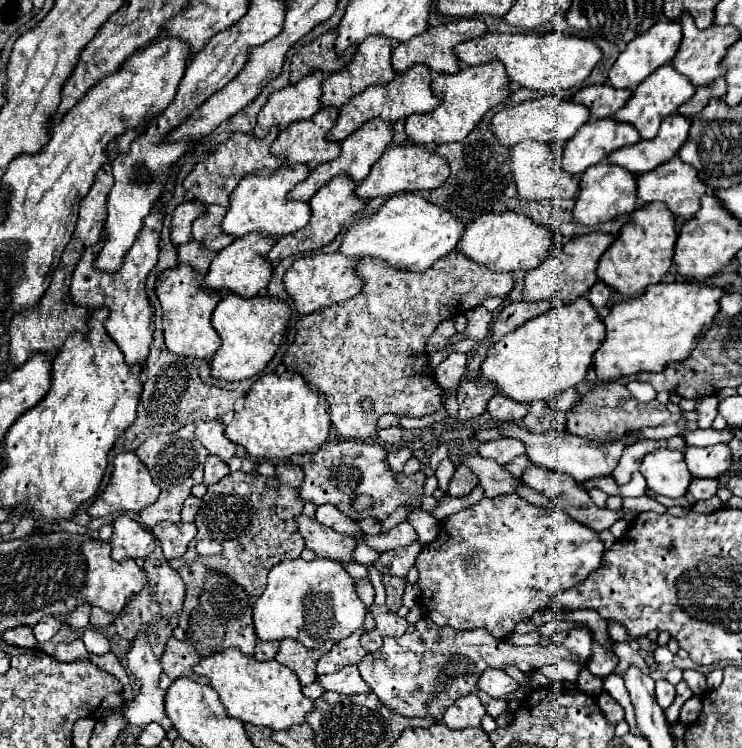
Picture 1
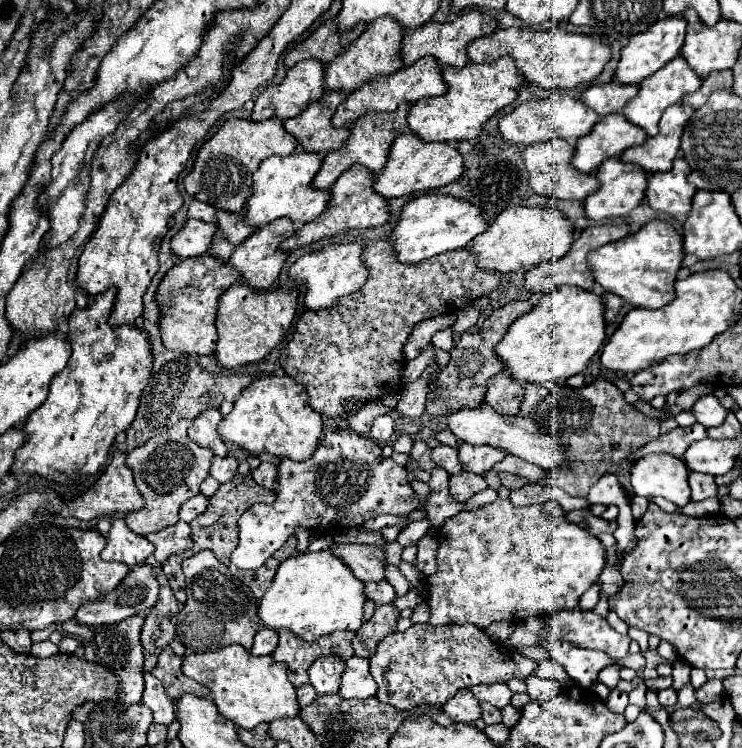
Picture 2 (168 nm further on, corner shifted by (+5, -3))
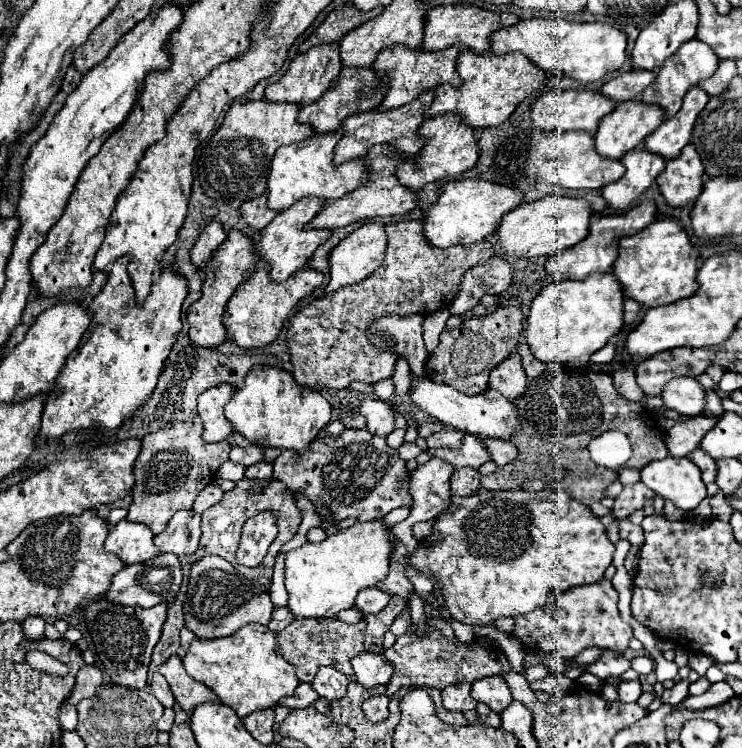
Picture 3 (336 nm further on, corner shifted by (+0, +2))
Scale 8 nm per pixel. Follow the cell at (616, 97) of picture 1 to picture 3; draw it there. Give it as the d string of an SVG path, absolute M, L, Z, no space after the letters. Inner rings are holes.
M628 71L620 77L614 77L610 81L604 83L602 87L602 93L606 97L612 97L616 101L630 101L630 99L636 99L642 95L642 91L656 79L654 73L650 71Z

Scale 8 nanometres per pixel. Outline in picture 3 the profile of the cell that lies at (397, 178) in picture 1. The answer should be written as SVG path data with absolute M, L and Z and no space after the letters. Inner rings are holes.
M446 113L440 117L430 117L422 123L418 133L426 139L424 149L412 161L402 163L396 173L396 177L402 181L402 185L406 185L412 191L420 191L428 183L448 181L464 171L472 169L480 157L480 147L478 147L476 135L474 135L476 129L466 125L460 115Z

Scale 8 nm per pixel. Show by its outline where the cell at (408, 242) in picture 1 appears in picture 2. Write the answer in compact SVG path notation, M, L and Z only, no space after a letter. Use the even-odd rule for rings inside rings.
M421 194L417 198L411 198L403 206L393 232L387 236L387 242L391 244L397 262L413 266L417 262L425 262L425 260L441 254L441 252L465 248L477 234L481 234L485 230L487 230L487 222L481 218L479 208L473 208L471 204L467 204L459 198L453 198L453 196Z

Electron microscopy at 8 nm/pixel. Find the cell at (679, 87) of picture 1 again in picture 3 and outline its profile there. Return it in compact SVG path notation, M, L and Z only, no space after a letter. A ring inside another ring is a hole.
M692 39L690 43L684 43L680 49L678 49L678 55L676 55L676 61L668 59L666 61L668 69L662 71L660 79L654 81L650 87L646 87L646 91L642 93L642 101L644 103L654 103L654 105L660 105L666 113L666 117L672 117L674 113L678 113L678 109L682 107L682 99L686 95L686 91L694 85L698 85L698 81L702 79L708 79L710 75L714 75L714 71L718 69L718 57L714 55L714 49L698 39Z

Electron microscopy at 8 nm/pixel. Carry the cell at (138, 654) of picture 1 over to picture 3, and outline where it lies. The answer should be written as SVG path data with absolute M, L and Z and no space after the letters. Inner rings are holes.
M154 673L152 679L152 693L156 695L156 699L164 705L164 707L172 707L174 705L174 695L166 683L166 679L160 673Z

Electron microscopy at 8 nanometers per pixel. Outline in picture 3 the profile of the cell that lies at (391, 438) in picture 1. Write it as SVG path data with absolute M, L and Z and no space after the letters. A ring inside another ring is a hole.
M362 397L358 411L366 417L366 429L372 435L386 437L394 431L394 413L388 403L374 397Z

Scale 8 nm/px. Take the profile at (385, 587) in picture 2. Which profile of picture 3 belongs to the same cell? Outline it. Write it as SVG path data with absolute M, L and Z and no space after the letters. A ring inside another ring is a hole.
M372 587L372 589L364 589L364 591L358 593L354 609L362 611L362 615L370 615L370 613L382 611L388 605L388 601L390 601L390 595L388 593Z

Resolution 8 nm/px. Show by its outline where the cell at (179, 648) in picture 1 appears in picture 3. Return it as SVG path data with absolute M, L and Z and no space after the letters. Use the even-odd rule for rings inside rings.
M174 655L172 659L168 659L164 665L158 667L158 673L162 673L178 701L178 705L186 711L192 713L194 707L198 707L200 703L216 703L218 697L214 695L214 691L210 691L208 687L204 687L204 683L194 681L182 667L182 659L178 655Z

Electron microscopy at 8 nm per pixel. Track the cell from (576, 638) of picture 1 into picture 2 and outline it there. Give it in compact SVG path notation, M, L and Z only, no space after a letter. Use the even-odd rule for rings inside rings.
M567 640L545 642L545 648L565 668L565 672L575 680L575 684L581 688L589 688L593 684L593 680L597 678L599 670L613 664L613 660L605 652L577 648L575 644L569 644Z

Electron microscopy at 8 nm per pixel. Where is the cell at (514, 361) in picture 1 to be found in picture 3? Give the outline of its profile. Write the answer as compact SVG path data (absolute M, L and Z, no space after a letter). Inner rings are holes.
M612 271L588 275L584 281L558 281L546 287L530 305L526 321L526 343L538 361L572 363L586 359L606 345L624 325L624 287Z

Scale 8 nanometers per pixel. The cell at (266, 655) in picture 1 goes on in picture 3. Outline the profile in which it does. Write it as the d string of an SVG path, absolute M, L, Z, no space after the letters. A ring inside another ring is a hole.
M274 609L274 613L272 613L272 621L270 621L268 629L274 631L274 633L276 633L276 631L282 631L282 629L288 627L294 619L296 619L296 617L290 615L288 609Z

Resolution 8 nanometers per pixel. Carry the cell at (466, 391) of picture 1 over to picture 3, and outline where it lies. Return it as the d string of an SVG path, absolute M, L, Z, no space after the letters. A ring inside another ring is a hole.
M498 307L484 317L470 317L456 329L446 329L440 343L426 359L426 375L434 381L448 383L458 391L476 395L488 389L488 373L504 361L516 347L522 333L522 311L518 307Z

